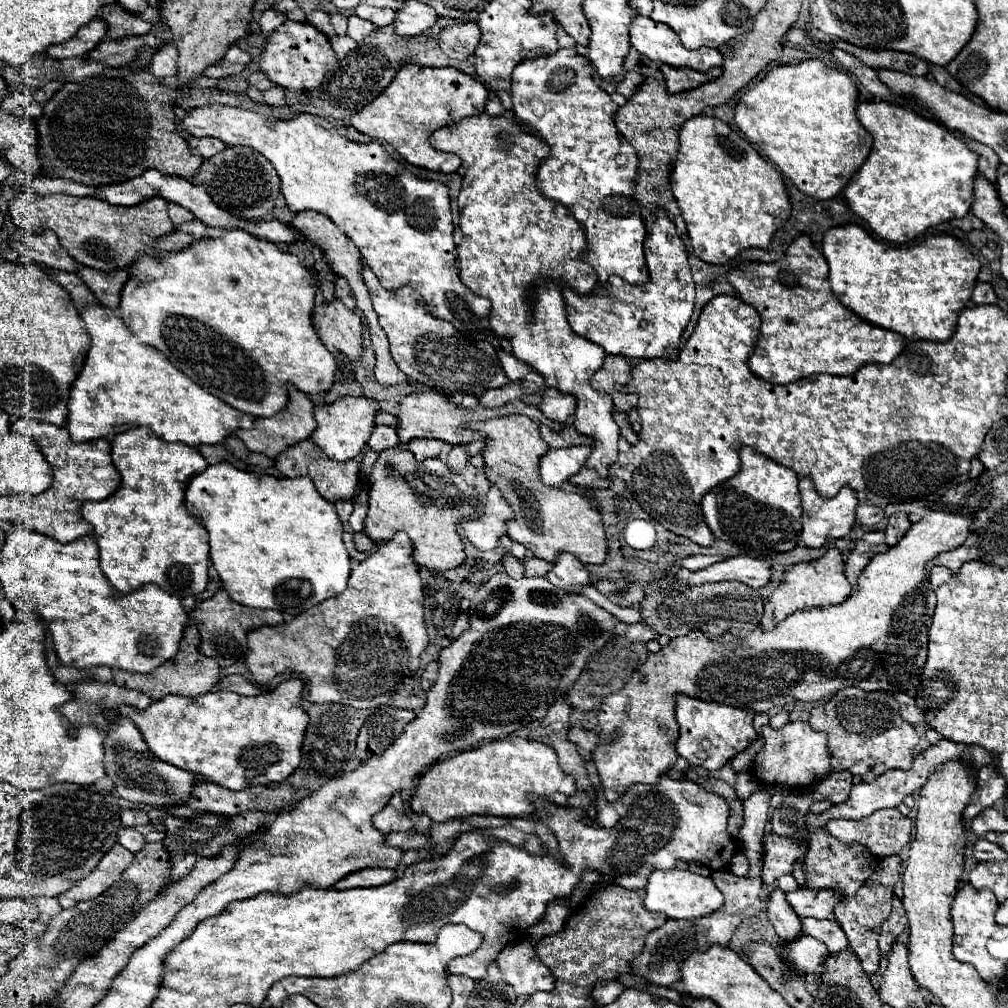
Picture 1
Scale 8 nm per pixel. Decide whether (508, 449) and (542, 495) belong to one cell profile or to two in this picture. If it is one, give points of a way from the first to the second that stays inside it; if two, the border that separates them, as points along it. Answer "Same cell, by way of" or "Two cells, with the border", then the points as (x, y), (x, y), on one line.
Same cell, by way of (529, 472)

